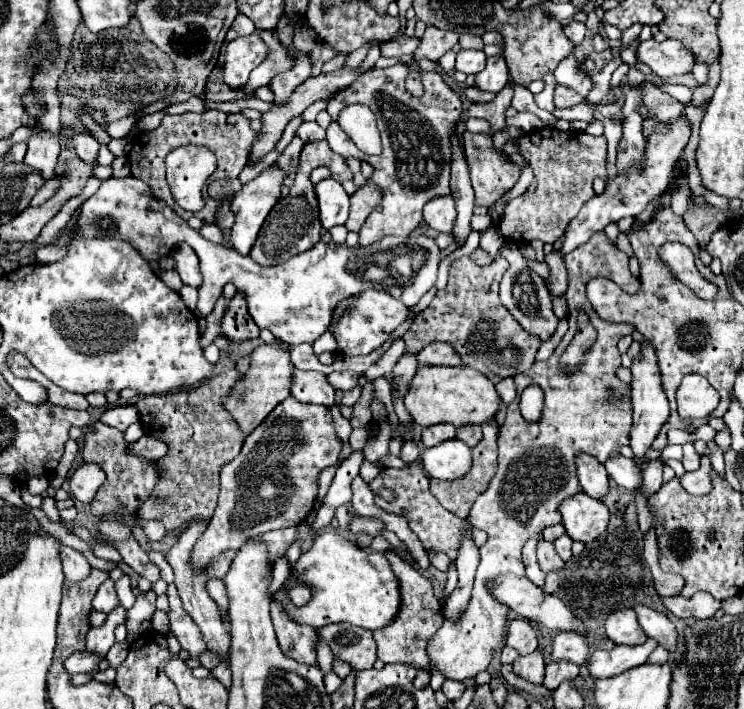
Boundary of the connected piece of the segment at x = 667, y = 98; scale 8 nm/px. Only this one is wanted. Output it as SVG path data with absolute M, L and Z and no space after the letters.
M642 82L642 94L646 96L646 108L650 110L652 118L658 122L668 122L670 118L676 118L684 112L684 104L680 104L670 94L664 94L660 88L656 88L652 82Z

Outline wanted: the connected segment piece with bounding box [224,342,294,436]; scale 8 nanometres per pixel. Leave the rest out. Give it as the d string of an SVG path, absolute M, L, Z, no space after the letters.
M262 344L252 352L252 364L244 378L232 386L228 398L224 400L224 408L232 414L234 422L246 432L246 436L262 424L262 420L282 402L290 396L290 376L292 376L292 362L290 362L290 352L286 344Z

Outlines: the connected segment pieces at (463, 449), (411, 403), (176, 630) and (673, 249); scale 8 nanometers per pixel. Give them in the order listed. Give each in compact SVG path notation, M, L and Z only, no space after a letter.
M446 440L422 454L422 466L430 478L456 480L470 472L472 452L460 440Z
M432 366L418 370L416 378L412 380L412 388L404 398L404 404L410 410L414 422L420 426L454 424L456 428L460 428L466 424L484 424L488 420L494 420L500 408L500 396L484 374L468 366Z
M174 584L168 586L166 596L168 596L168 602L170 602L168 618L170 618L170 630L172 630L172 634L178 638L180 646L190 652L192 658L198 658L198 654L202 650L206 650L206 644L202 640L202 632L198 632L198 626L194 624L194 620L182 608L182 600L180 600L178 590L176 590Z
M670 242L670 244L664 244L660 250L658 250L658 258L664 260L664 264L670 268L672 276L676 280L680 280L682 284L686 284L698 298L702 300L712 300L716 296L716 286L706 282L700 272L696 270L694 266L694 256L692 252L678 244L678 242Z

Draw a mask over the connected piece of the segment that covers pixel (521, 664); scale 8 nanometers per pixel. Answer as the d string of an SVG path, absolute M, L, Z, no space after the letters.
M536 648L532 654L528 656L518 656L518 660L512 664L514 666L514 674L532 682L532 684L542 684L544 682L544 650Z

